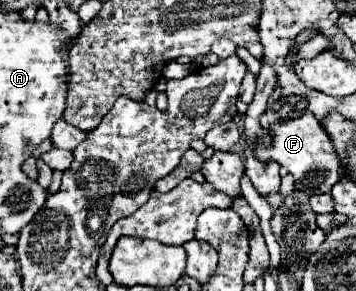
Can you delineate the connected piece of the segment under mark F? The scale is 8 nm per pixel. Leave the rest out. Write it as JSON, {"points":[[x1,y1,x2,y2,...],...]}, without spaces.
{"points":[[310,112,302,114,296,120,274,124,270,128,270,138,272,138,270,144,258,142,258,146,254,150,254,156,260,162,278,162,288,172,292,172,294,178,296,178,296,188,298,190,306,192,308,196,326,194,326,192,332,190,334,182,338,182,338,178,340,178,338,154,334,152,328,134,324,132,320,122]]}

